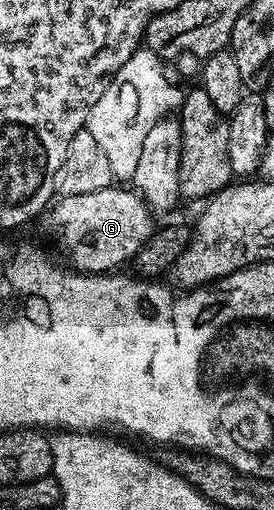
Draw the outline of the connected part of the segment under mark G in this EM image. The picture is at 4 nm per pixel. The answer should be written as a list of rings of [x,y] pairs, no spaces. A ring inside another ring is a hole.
[[[112,184],[97,192],[85,192],[82,196],[62,196],[50,207],[46,215],[47,230],[67,253],[70,269],[81,274],[118,271],[130,263],[155,233],[156,219],[146,200],[134,189],[122,190],[119,186],[122,185]]]

